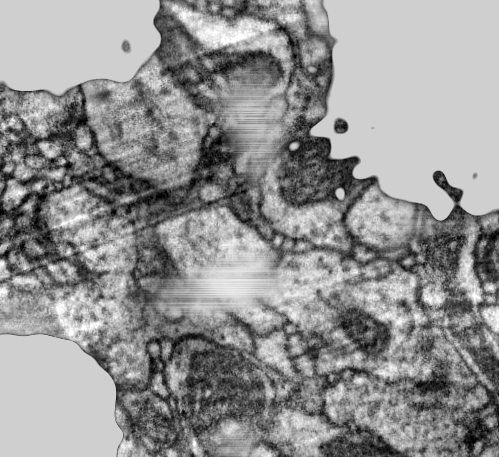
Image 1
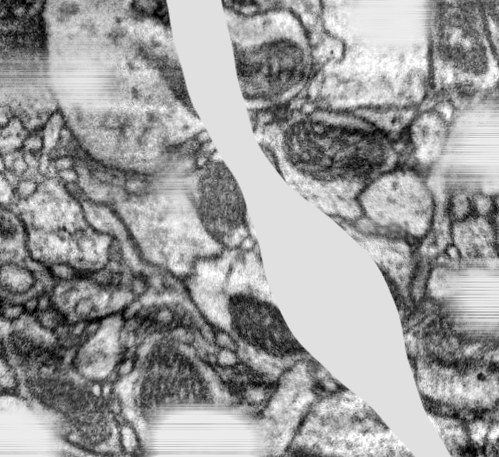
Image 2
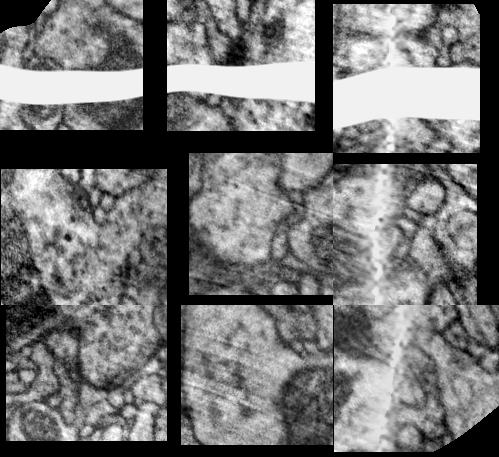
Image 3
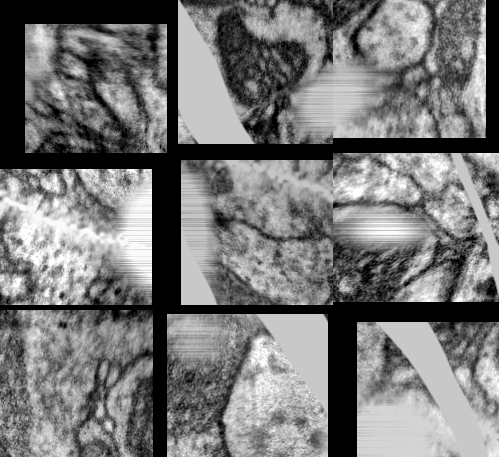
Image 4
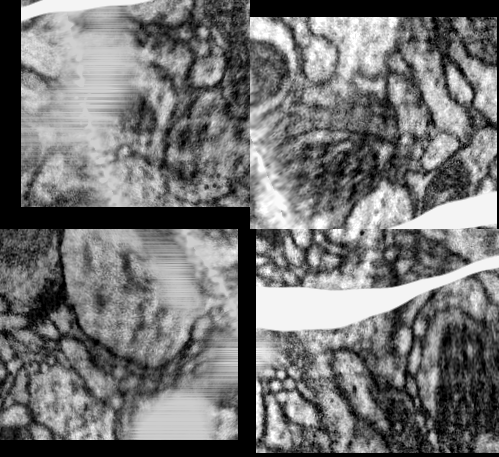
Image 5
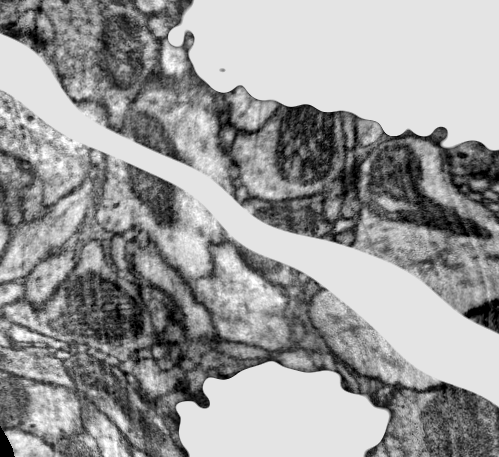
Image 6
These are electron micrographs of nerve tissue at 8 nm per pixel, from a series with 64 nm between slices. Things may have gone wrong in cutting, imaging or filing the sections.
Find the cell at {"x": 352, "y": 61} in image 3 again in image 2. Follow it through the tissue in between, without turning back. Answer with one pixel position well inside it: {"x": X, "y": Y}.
{"x": 442, "y": 284}

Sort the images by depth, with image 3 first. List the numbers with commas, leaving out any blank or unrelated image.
3, 4, 1, 5, 6, 2

